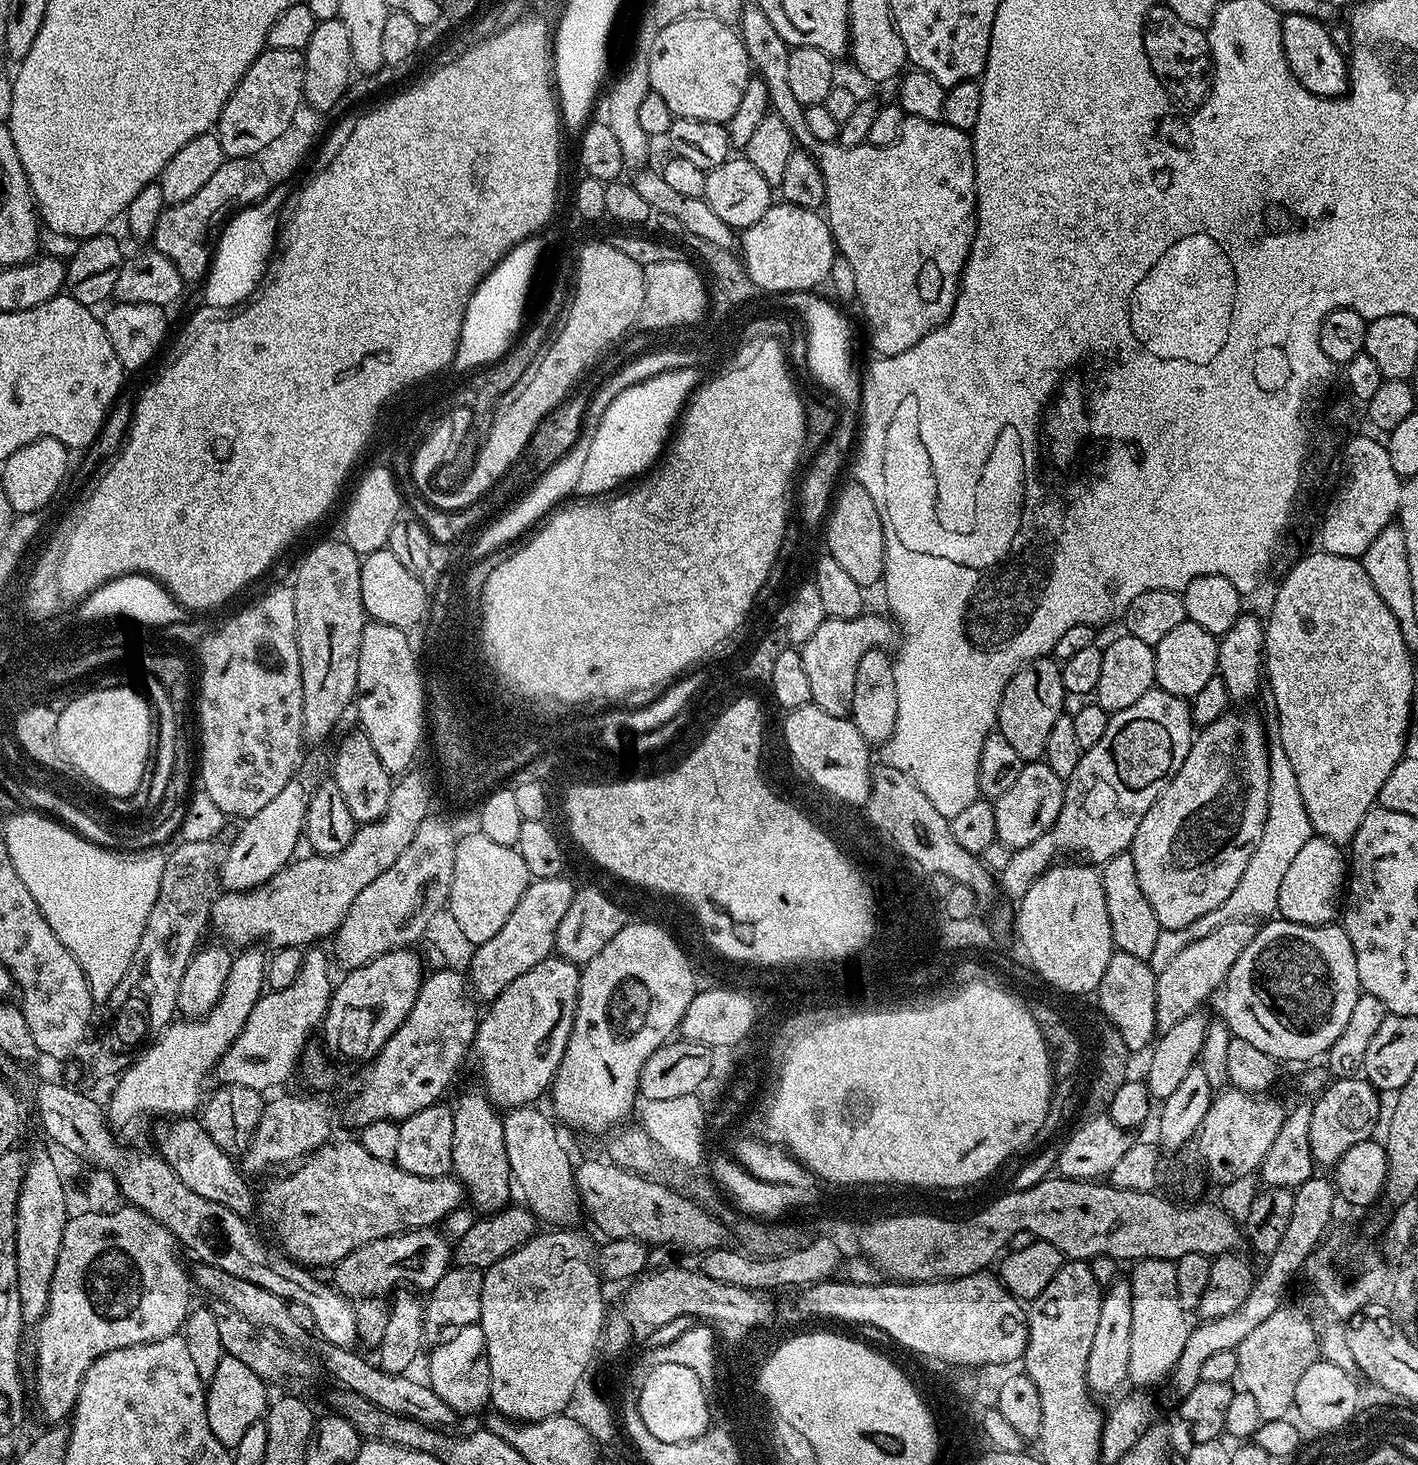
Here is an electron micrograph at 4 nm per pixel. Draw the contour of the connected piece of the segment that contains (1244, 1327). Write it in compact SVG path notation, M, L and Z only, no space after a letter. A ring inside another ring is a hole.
M1313 1178L1295 1189L1296 1197L1294 1198L1294 1210L1290 1213L1290 1222L1284 1231L1282 1242L1278 1250L1274 1250L1272 1256L1267 1257L1264 1269L1259 1269L1255 1277L1250 1294L1246 1302L1234 1310L1234 1314L1217 1316L1215 1320L1200 1322L1200 1325L1193 1327L1186 1338L1186 1346L1182 1346L1180 1360L1176 1364L1176 1370L1170 1377L1170 1384L1177 1388L1180 1394L1194 1390L1194 1386L1199 1382L1202 1374L1202 1365L1206 1363L1206 1358L1210 1354L1218 1354L1218 1350L1234 1350L1254 1330L1254 1326L1262 1326L1270 1314L1274 1314L1282 1306L1280 1300L1284 1296L1284 1287L1292 1280L1292 1275L1299 1273L1308 1260L1316 1245L1324 1239L1329 1231L1328 1223L1332 1220L1332 1211L1338 1205L1336 1189L1331 1179Z

